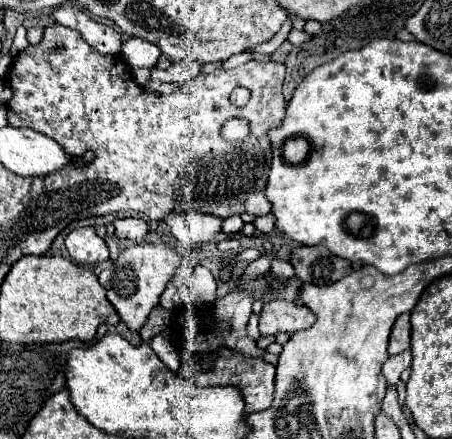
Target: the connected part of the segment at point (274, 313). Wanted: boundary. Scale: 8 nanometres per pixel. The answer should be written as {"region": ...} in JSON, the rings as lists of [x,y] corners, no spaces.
{"region":[[[285,300],[267,302],[259,316],[259,330],[263,336],[279,332],[293,334],[299,330],[307,330],[313,324],[315,324],[315,314],[307,306]]]}

